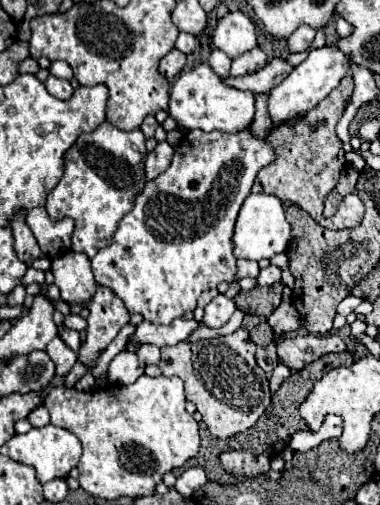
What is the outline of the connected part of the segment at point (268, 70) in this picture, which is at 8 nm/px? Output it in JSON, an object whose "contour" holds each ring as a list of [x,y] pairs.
{"contour":[[[276,57],[264,69],[260,69],[260,71],[256,71],[252,75],[240,75],[236,79],[226,77],[226,79],[222,79],[222,83],[228,85],[228,87],[236,87],[240,91],[264,93],[264,91],[270,91],[276,85],[280,85],[280,81],[284,81],[290,71],[292,71],[292,67],[284,59]]]}

